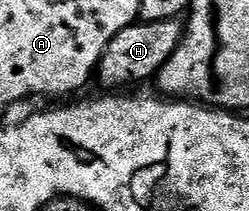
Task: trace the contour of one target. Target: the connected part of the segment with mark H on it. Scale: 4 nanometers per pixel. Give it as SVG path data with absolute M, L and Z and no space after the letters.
M171 18L170 20L158 20L157 22L135 21L131 26L122 28L110 40L106 52L100 57L98 67L98 78L105 86L105 91L120 92L125 88L132 88L135 82L144 82L155 79L160 73L160 69L174 56L178 44L184 35L184 22L180 18Z

